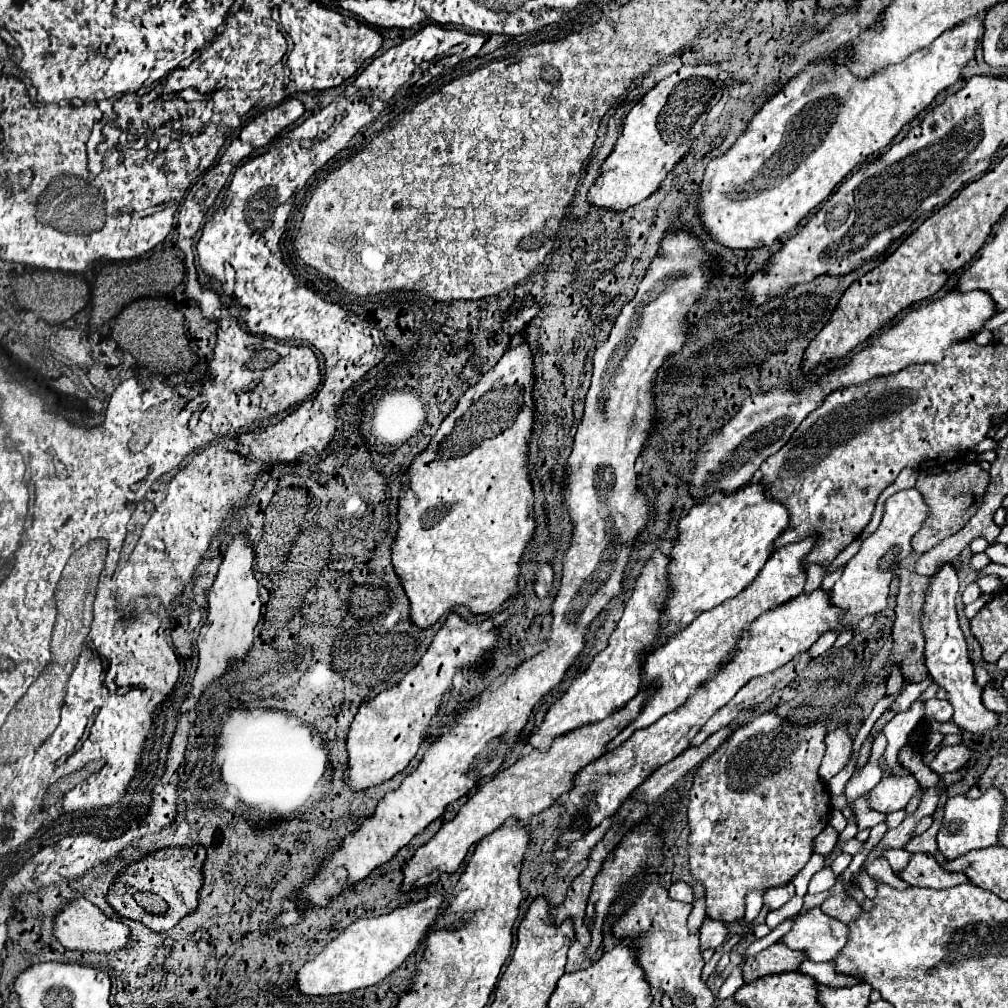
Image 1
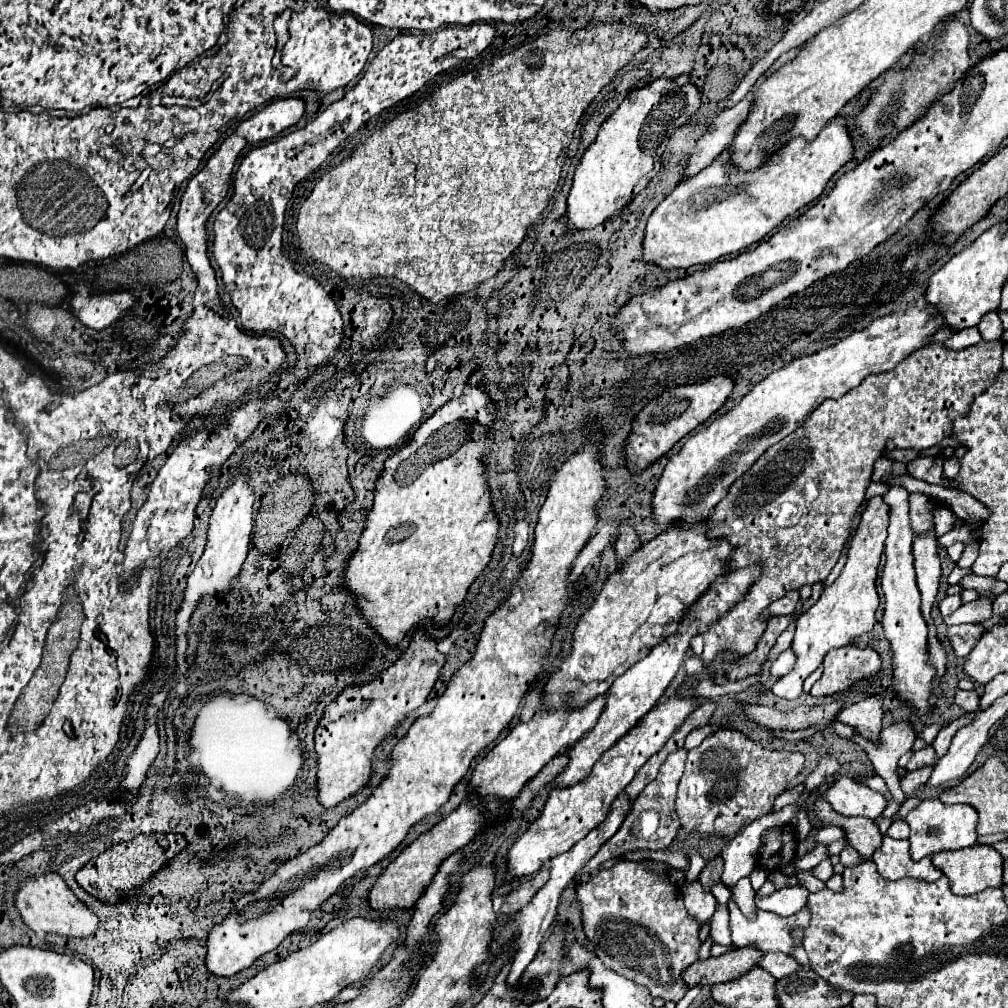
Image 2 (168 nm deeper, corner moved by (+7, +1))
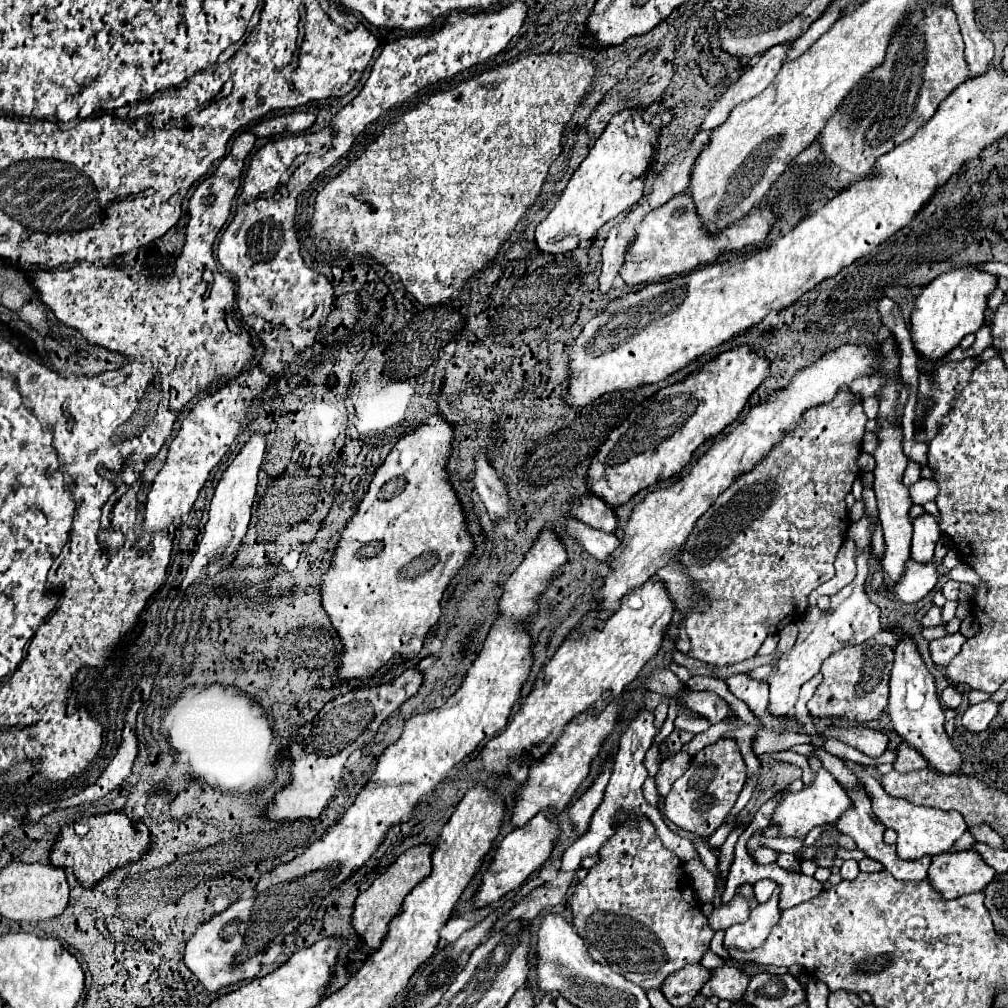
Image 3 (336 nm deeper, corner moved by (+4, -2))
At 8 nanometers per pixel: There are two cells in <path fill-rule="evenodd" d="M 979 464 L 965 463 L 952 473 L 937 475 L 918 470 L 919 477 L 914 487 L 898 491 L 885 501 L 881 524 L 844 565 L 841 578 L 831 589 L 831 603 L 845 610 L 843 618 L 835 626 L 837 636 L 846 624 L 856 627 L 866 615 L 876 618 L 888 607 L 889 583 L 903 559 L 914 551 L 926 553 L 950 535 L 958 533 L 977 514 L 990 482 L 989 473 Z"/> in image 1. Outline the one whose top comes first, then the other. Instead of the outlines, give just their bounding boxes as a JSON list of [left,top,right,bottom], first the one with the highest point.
[[912,463,990,553],[831,487,929,636]]

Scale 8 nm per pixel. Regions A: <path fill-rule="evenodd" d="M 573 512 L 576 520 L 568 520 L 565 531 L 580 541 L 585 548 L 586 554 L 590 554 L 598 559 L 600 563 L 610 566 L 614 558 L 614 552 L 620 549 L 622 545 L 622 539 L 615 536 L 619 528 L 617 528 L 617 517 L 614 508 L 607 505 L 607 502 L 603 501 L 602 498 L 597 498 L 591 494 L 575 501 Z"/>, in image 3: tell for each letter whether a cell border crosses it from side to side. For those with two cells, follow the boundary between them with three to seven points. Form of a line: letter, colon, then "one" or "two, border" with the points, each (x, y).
A: two, border (576, 520), (580, 520), (596, 529), (615, 534)

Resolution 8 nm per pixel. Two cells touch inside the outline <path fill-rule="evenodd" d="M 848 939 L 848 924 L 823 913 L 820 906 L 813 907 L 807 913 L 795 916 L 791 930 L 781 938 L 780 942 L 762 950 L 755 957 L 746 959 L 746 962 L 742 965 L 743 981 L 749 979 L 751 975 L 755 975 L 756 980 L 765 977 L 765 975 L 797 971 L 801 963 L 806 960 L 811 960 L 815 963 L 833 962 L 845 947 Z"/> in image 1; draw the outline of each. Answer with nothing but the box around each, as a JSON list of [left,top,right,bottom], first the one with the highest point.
[[780,906,848,963],[742,942,808,981]]

